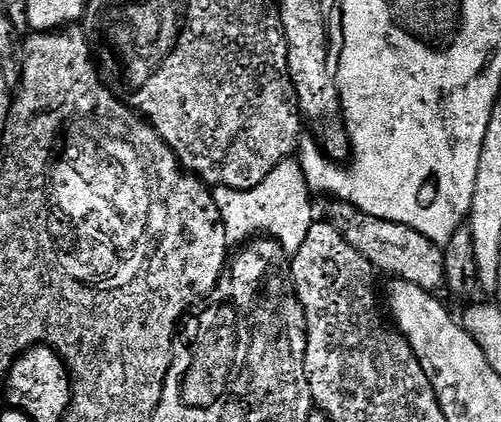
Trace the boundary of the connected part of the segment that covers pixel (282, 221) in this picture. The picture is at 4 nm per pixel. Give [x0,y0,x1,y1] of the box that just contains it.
[212,159,311,251]

